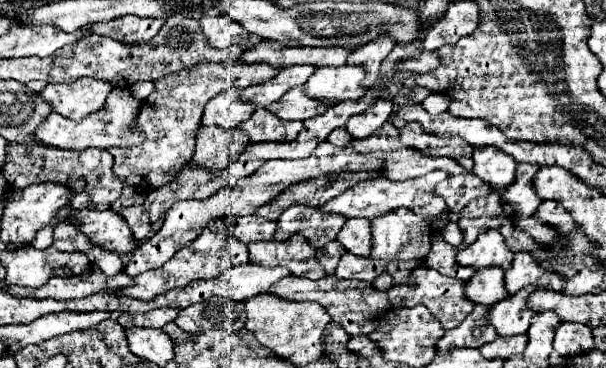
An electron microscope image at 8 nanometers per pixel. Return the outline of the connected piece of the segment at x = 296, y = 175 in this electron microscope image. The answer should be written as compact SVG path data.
M351 145L339 149L335 155L311 155L305 159L271 159L265 165L261 165L261 169L257 169L251 177L241 179L235 187L223 187L219 189L213 197L207 197L203 201L179 201L175 203L163 221L163 227L149 239L145 239L131 255L125 273L129 277L135 277L147 269L157 269L161 267L165 261L169 261L177 249L181 249L183 245L187 245L189 241L193 241L201 229L217 217L241 217L241 215L253 215L255 209L259 209L259 205L267 205L267 201L273 201L279 193L283 193L287 187L305 181L305 179L313 179L313 177L321 177L321 175L337 175L341 171L375 171L379 169L379 165L383 165L383 161L375 161L369 157L363 157L363 153L355 153L351 149Z

